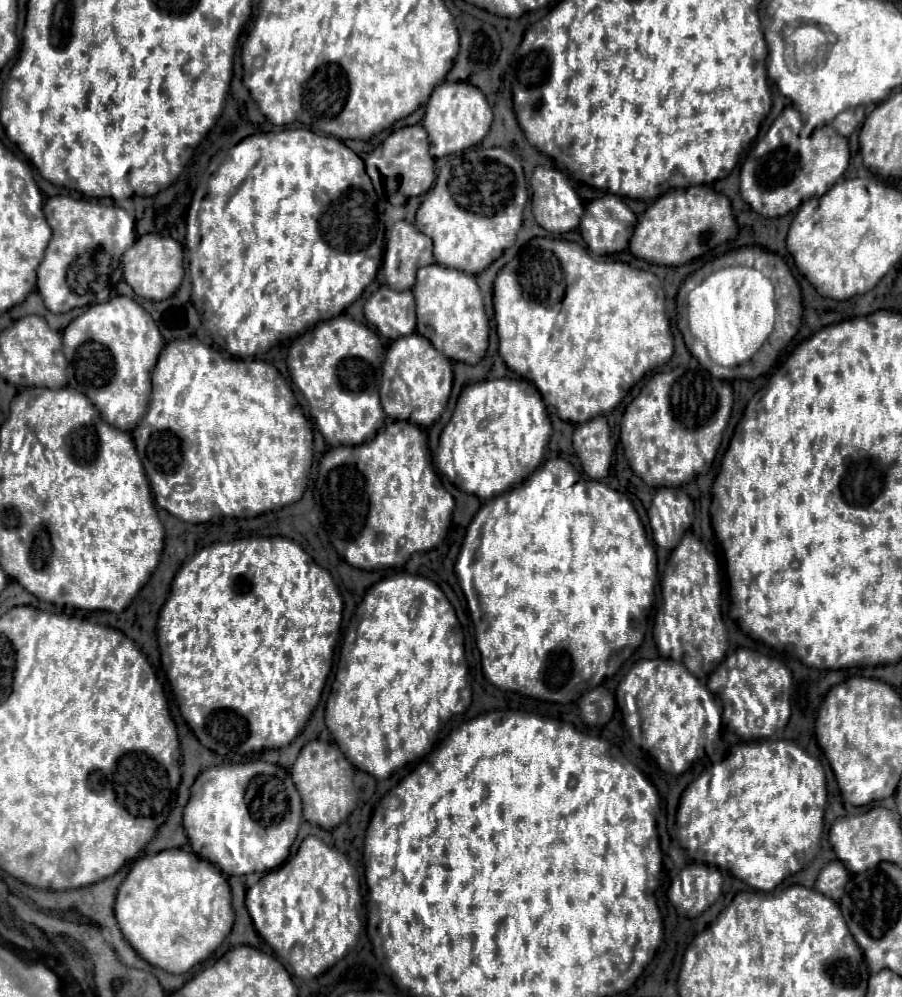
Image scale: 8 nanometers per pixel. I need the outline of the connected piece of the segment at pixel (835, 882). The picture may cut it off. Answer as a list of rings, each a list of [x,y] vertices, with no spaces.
[[[831,861],[819,873],[819,877],[815,881],[815,889],[833,901],[839,901],[845,891],[847,879],[849,879],[849,871],[845,871],[845,867],[841,867],[841,863]]]

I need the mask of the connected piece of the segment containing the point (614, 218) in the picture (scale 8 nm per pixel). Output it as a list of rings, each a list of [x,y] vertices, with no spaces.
[[[603,195],[587,202],[578,229],[591,252],[610,256],[627,249],[635,223],[635,213],[621,197]]]

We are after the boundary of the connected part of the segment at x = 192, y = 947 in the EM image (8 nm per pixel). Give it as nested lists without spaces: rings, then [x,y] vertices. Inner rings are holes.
[[[167,849],[157,855],[145,855],[135,861],[127,879],[119,887],[115,901],[115,917],[123,937],[147,963],[179,975],[187,973],[193,965],[205,961],[223,943],[223,939],[231,931],[235,915],[231,909],[231,891],[227,877],[217,871],[213,863],[183,849]]]

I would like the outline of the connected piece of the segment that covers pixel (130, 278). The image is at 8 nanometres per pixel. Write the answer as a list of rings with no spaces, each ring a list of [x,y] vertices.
[[[143,235],[135,241],[133,247],[129,247],[123,253],[123,277],[127,281],[127,285],[143,299],[151,299],[151,301],[163,301],[169,299],[177,287],[183,281],[183,249],[181,245],[171,239],[171,237],[163,237],[163,235]]]

